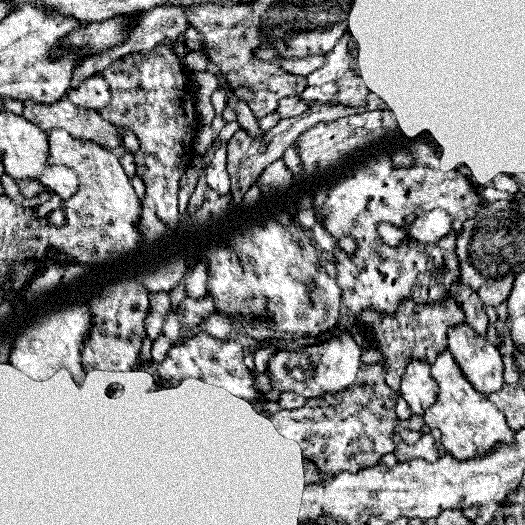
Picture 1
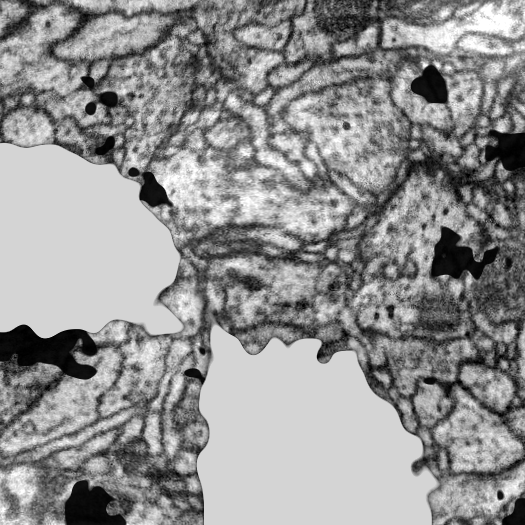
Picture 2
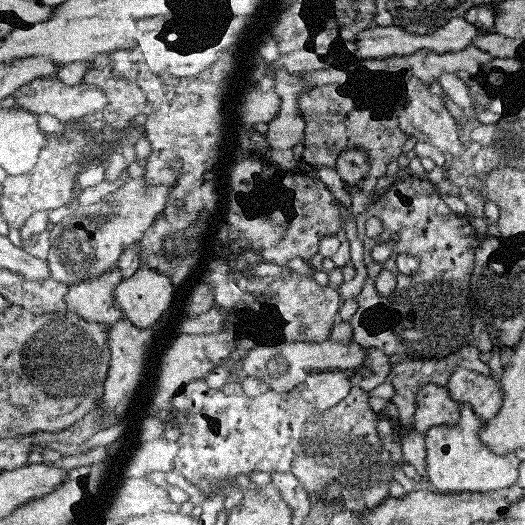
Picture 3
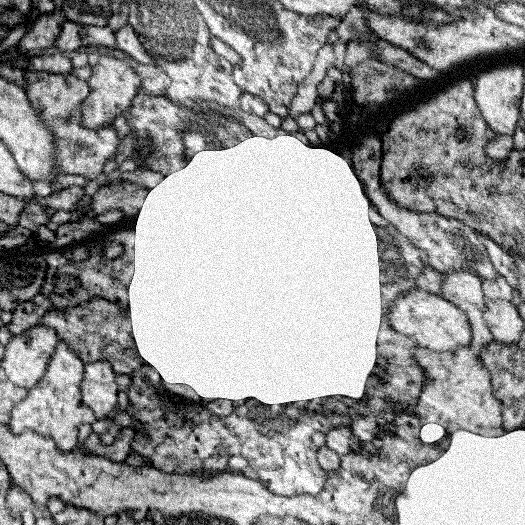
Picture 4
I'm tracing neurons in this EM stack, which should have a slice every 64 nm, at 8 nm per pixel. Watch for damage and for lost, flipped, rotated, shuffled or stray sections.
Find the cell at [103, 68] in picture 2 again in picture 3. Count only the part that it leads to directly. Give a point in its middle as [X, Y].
[70, 75]

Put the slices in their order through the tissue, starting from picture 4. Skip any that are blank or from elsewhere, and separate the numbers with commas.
4, 1, 2, 3

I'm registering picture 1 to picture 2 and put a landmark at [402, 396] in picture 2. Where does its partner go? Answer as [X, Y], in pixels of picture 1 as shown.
[398, 379]

